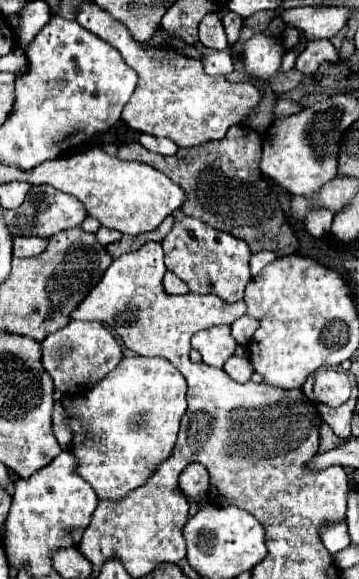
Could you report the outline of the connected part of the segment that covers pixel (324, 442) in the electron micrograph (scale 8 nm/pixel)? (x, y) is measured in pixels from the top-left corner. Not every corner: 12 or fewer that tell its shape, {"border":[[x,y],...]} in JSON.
{"border":[[323,424],[320,453],[331,450],[341,444],[341,438],[333,434],[329,424]]}

